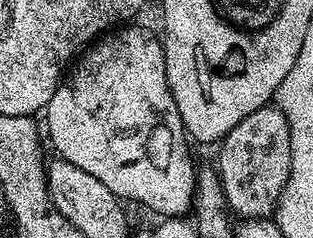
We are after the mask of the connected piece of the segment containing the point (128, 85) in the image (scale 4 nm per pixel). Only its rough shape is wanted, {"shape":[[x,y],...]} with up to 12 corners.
{"shape":[[101,35],[46,109],[59,159],[157,217],[197,165],[161,37]]}

